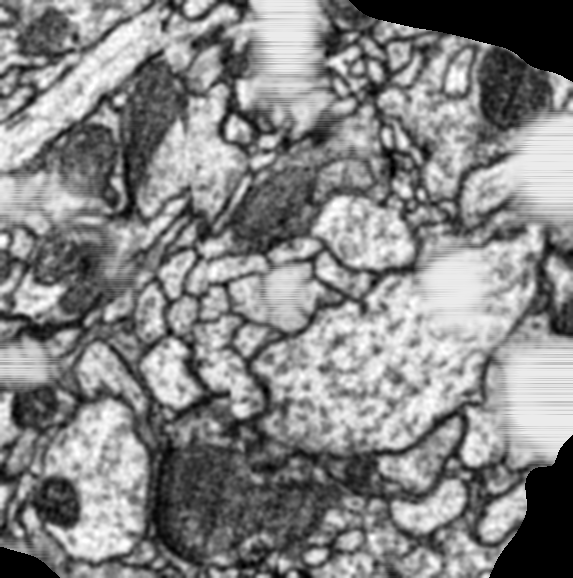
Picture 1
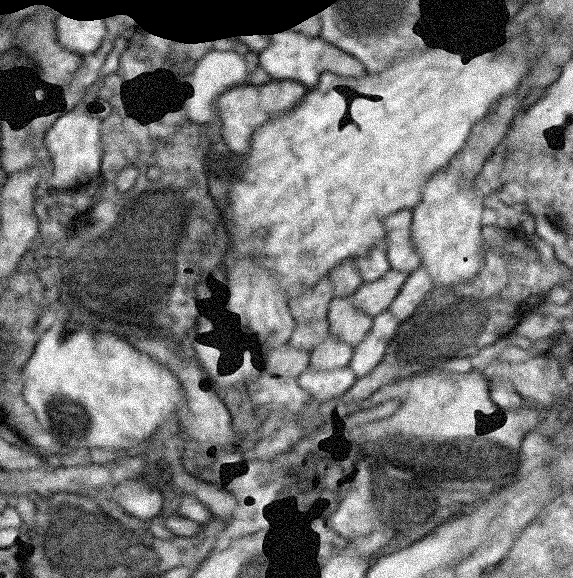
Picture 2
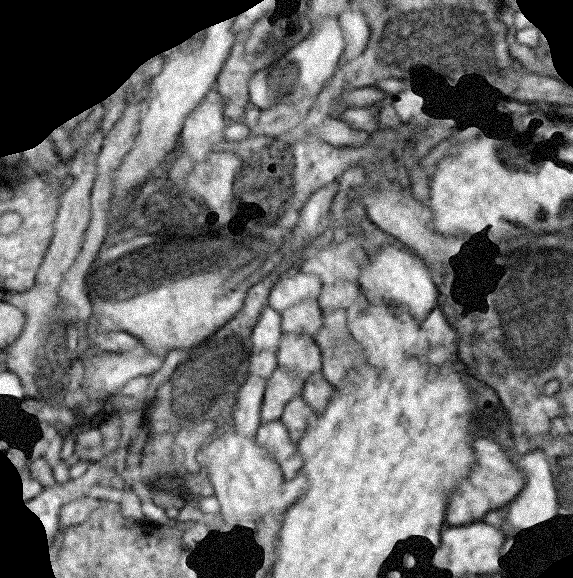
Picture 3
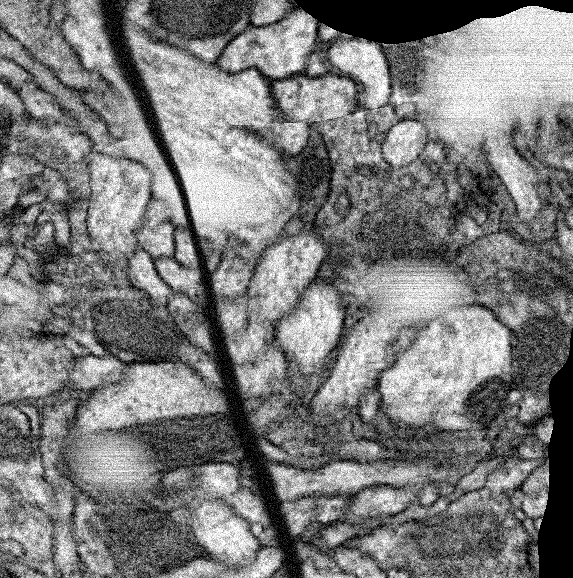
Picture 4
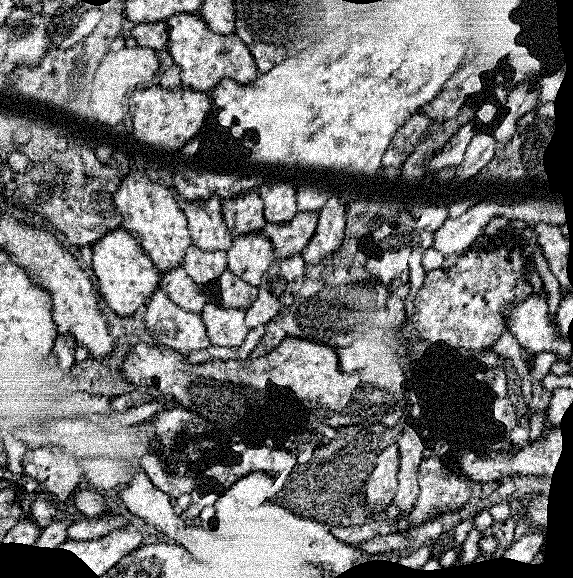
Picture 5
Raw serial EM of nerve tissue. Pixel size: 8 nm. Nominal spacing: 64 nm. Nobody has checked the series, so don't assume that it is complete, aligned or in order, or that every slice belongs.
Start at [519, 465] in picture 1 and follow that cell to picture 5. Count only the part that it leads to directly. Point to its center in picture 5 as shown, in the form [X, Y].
[219, 9]

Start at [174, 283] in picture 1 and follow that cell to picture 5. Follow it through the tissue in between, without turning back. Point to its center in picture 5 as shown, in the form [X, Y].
[224, 327]

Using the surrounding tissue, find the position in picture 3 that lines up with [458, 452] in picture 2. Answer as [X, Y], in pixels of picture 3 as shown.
[145, 276]

